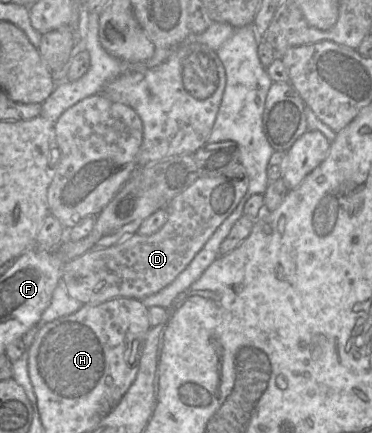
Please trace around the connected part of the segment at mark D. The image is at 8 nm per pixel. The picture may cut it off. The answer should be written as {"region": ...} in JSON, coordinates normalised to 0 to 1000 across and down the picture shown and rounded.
{"region":[[[642,379],[583,409],[538,409],[452,471],[452,506],[441,522],[406,543],[363,538],[288,573],[228,584],[177,605],[167,644],[185,681],[223,702],[266,702],[288,693],[333,686],[382,693],[454,658],[519,600],[578,531],[621,497],[656,455],[669,430],[661,388]]]}

